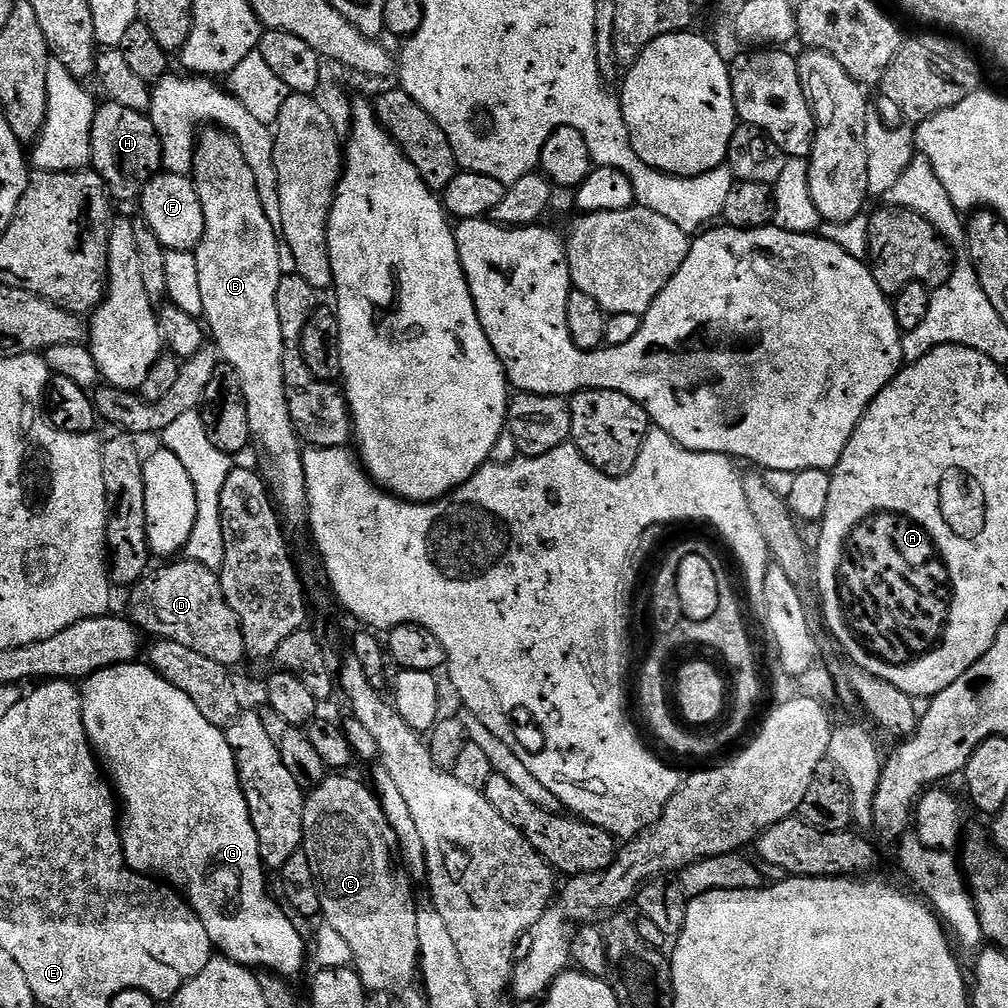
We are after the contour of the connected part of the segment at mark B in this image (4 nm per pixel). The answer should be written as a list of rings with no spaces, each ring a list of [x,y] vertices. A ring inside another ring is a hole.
[[[208,126],[199,133],[190,176],[196,185],[198,196],[202,198],[206,214],[204,238],[194,253],[198,262],[198,282],[202,290],[203,319],[206,321],[211,339],[212,336],[216,339],[214,344],[223,363],[232,367],[229,369],[239,378],[244,388],[250,430],[255,443],[260,443],[260,448],[268,459],[267,475],[270,477],[270,486],[279,509],[285,517],[300,515],[303,517],[308,507],[308,491],[304,473],[302,436],[301,433],[300,436],[296,433],[298,424],[294,419],[294,413],[288,408],[288,391],[284,385],[284,339],[282,326],[278,322],[278,282],[282,275],[280,269],[282,240],[278,235],[277,225],[262,206],[254,170],[250,170],[246,154],[242,154],[238,142],[229,132],[225,132],[223,128]]]

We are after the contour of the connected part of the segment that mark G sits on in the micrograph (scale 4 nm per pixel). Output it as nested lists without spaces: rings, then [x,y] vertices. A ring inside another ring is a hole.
[[[144,662],[119,664],[113,668],[104,668],[102,671],[96,672],[83,681],[82,695],[84,698],[82,718],[88,741],[92,743],[92,751],[102,761],[103,767],[107,769],[110,776],[110,771],[112,771],[111,779],[114,781],[115,791],[122,801],[120,840],[124,844],[124,857],[128,865],[136,872],[151,874],[179,889],[184,899],[188,901],[188,905],[194,910],[196,917],[202,922],[202,926],[206,926],[206,934],[210,938],[213,949],[223,959],[233,960],[234,963],[241,964],[244,968],[274,972],[277,976],[285,978],[293,978],[292,976],[298,975],[304,968],[304,940],[300,937],[299,930],[292,925],[293,917],[279,903],[276,905],[272,901],[271,894],[268,893],[268,884],[264,881],[266,869],[258,850],[258,834],[254,834],[254,826],[250,822],[250,810],[246,806],[244,791],[240,789],[240,775],[236,769],[234,754],[228,745],[227,735],[210,722],[206,722],[206,718],[202,718],[202,710],[198,710],[198,706],[194,706],[191,698],[170,682],[166,682],[159,672],[148,667]]]

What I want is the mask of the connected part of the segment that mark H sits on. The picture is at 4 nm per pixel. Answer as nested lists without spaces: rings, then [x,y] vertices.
[[[108,100],[101,103],[94,114],[90,130],[91,167],[104,180],[104,187],[117,201],[139,201],[142,190],[161,171],[164,163],[162,132],[156,129],[148,112],[130,110],[127,106],[118,106],[118,102]]]

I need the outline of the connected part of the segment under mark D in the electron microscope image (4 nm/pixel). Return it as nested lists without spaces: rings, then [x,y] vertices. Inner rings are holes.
[[[187,558],[180,559],[165,563],[168,565],[158,569],[157,572],[155,569],[147,579],[131,589],[132,597],[128,600],[127,615],[137,628],[147,635],[149,632],[152,638],[173,640],[182,646],[190,646],[194,654],[202,654],[202,658],[210,658],[210,662],[235,666],[239,660],[245,659],[244,631],[240,625],[240,619],[236,617],[234,610],[230,610],[222,594],[219,575],[213,569],[202,566],[198,562]]]

